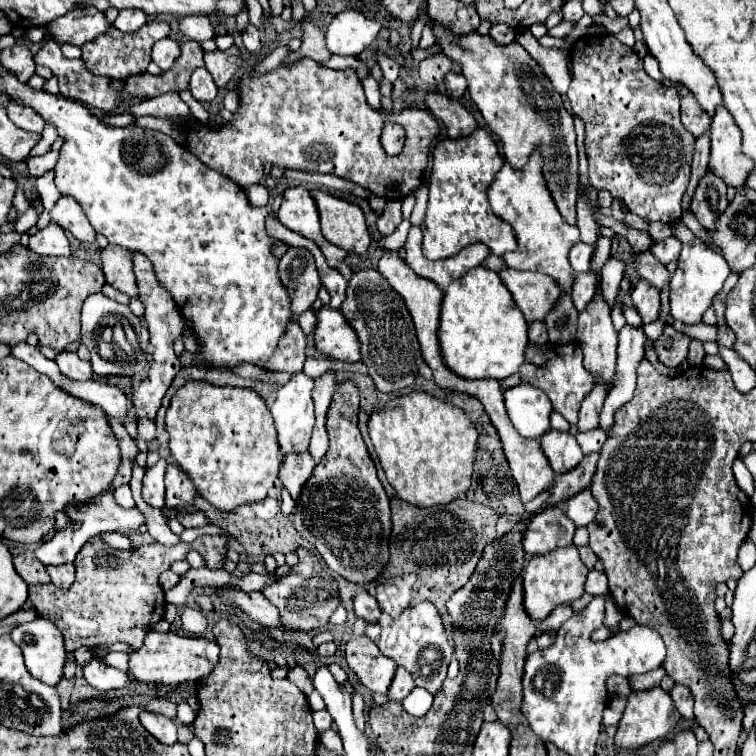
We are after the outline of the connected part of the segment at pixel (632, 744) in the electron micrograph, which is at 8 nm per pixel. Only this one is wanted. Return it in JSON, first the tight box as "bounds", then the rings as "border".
{"bounds":[615,686,681,750],"border":[[[653,686],[649,690],[637,690],[631,692],[627,698],[627,706],[625,706],[625,714],[617,726],[617,734],[615,734],[615,744],[635,750],[641,748],[657,738],[665,738],[681,720],[681,714],[675,710],[675,704],[671,700],[671,696],[667,692],[663,692],[659,686]]]}

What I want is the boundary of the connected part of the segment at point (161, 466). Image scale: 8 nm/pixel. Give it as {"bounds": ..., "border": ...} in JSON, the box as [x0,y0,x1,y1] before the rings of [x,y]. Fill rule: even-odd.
{"bounds":[143,458,167,510],"border":[[[161,458],[155,466],[147,468],[143,476],[143,500],[151,508],[159,508],[159,510],[165,506],[165,494],[163,494],[165,468],[167,468],[167,460]]]}

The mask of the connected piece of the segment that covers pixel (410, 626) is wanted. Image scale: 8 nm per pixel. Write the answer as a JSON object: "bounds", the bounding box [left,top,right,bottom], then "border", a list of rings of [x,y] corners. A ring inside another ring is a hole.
{"bounds":[377,602,453,696],"border":[[[419,602],[407,608],[401,618],[391,620],[389,626],[383,622],[377,646],[383,656],[395,660],[399,666],[407,668],[413,674],[415,686],[429,690],[433,696],[441,690],[441,684],[447,678],[447,666],[453,656],[453,646],[447,642],[441,616],[431,602]]]}

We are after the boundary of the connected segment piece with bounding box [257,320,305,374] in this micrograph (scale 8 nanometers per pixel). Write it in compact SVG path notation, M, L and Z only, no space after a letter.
M291 320L291 324L287 326L285 334L277 344L277 350L273 352L273 358L269 358L267 362L257 362L257 366L293 374L303 370L303 358L305 358L305 336L299 324Z

